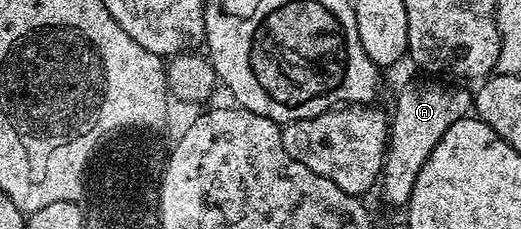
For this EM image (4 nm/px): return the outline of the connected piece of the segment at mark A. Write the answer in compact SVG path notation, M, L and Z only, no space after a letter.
M436 77L420 78L424 79L416 79L401 89L396 108L390 111L388 151L378 180L379 186L384 186L384 199L388 203L407 204L410 193L414 193L414 181L418 181L418 173L422 173L422 165L426 165L430 153L434 153L434 145L442 141L450 125L465 118L474 107L474 95L464 88L467 86L453 85Z

